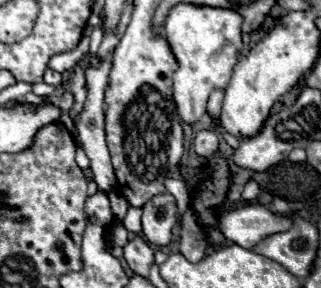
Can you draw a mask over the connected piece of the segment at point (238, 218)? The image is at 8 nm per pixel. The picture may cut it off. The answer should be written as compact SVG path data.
M248 204L220 214L218 224L228 242L236 242L246 250L252 250L266 236L290 230L296 216L298 212L276 214L268 206Z

